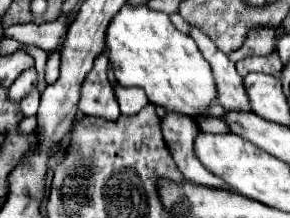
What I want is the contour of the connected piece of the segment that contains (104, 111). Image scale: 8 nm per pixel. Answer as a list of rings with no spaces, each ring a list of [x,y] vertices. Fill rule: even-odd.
[[[101,53],[95,59],[93,69],[89,71],[89,75],[85,77],[85,81],[81,85],[79,111],[85,115],[97,115],[97,117],[115,121],[115,119],[119,119],[121,113],[119,113],[119,103],[115,99],[113,87],[107,77],[107,69],[109,69],[109,61],[107,61],[105,53]]]

